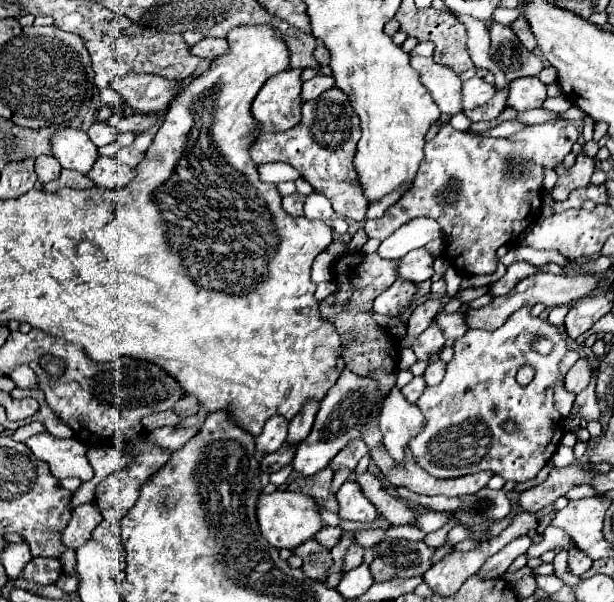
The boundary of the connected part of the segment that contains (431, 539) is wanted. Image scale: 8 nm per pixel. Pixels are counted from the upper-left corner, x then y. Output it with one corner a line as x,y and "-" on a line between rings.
444,525
442,529
438,529
438,531
434,531
434,533
428,533
428,535
426,535
426,539
424,539
424,543
426,543
426,545
432,545
434,549
442,547
442,545
446,543
446,535
448,535
448,531
450,531
450,529
452,529
452,527

